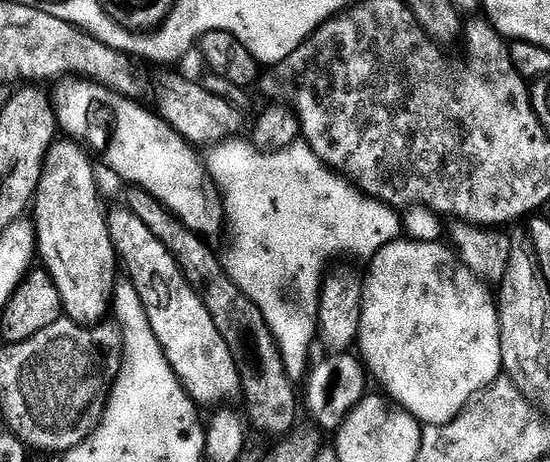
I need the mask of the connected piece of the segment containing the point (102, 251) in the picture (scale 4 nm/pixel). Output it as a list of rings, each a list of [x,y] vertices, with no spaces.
[[[53,142],[44,158],[44,172],[34,200],[36,245],[39,258],[44,258],[42,267],[56,287],[59,306],[64,306],[63,314],[74,324],[88,329],[95,328],[109,314],[110,288],[113,286],[112,265],[116,261],[116,251],[112,248],[108,227],[104,224],[103,217],[87,203],[88,187],[97,186],[93,168],[93,161],[88,160],[87,153],[78,144]]]

